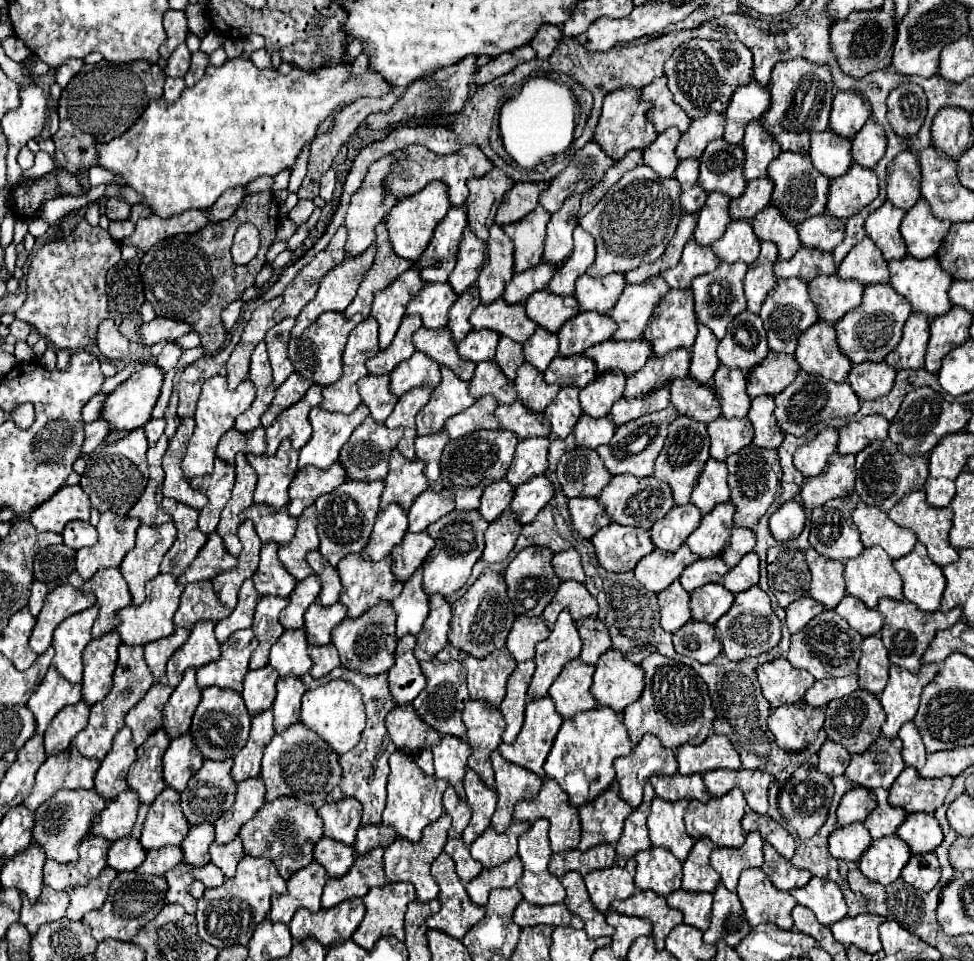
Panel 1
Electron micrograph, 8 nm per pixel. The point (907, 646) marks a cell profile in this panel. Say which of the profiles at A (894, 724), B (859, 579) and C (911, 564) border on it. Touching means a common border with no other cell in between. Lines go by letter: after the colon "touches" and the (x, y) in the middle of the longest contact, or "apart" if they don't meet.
A: touches (907, 669)
B: touches (888, 597)
C: touches (919, 607)

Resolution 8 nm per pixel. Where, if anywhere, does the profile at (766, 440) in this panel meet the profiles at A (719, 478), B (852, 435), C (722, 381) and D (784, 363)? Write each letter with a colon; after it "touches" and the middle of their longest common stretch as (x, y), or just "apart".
A: apart
B: apart
C: touches (749, 408)
D: touches (763, 394)

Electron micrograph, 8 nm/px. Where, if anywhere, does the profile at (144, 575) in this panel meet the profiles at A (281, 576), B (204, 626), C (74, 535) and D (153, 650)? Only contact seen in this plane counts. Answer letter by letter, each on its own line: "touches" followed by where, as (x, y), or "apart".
A: apart
B: apart
C: apart
D: apart

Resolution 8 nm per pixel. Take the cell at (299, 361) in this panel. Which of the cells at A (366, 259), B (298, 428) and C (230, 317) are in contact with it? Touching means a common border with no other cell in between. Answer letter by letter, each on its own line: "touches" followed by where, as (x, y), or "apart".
A: touches (315, 320)
B: touches (319, 383)
C: apart

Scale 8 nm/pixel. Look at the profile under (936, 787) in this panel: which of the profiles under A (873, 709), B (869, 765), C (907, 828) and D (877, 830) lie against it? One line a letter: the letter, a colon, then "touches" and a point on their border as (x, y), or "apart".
A: apart
B: touches (896, 777)
C: touches (920, 811)
D: touches (894, 805)

